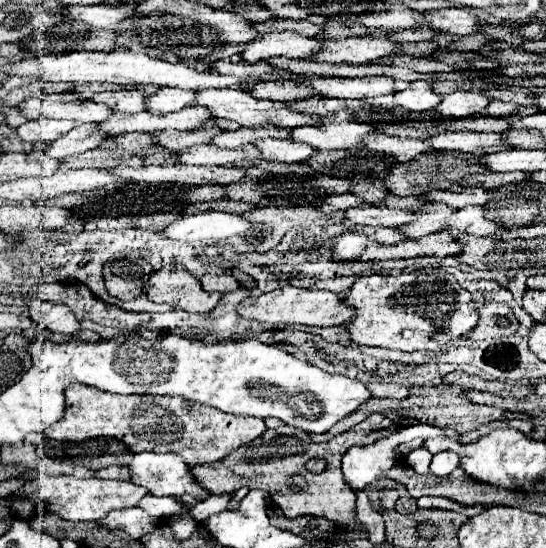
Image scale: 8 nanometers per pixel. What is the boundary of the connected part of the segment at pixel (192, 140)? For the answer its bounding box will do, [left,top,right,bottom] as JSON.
[155,125,223,153]

